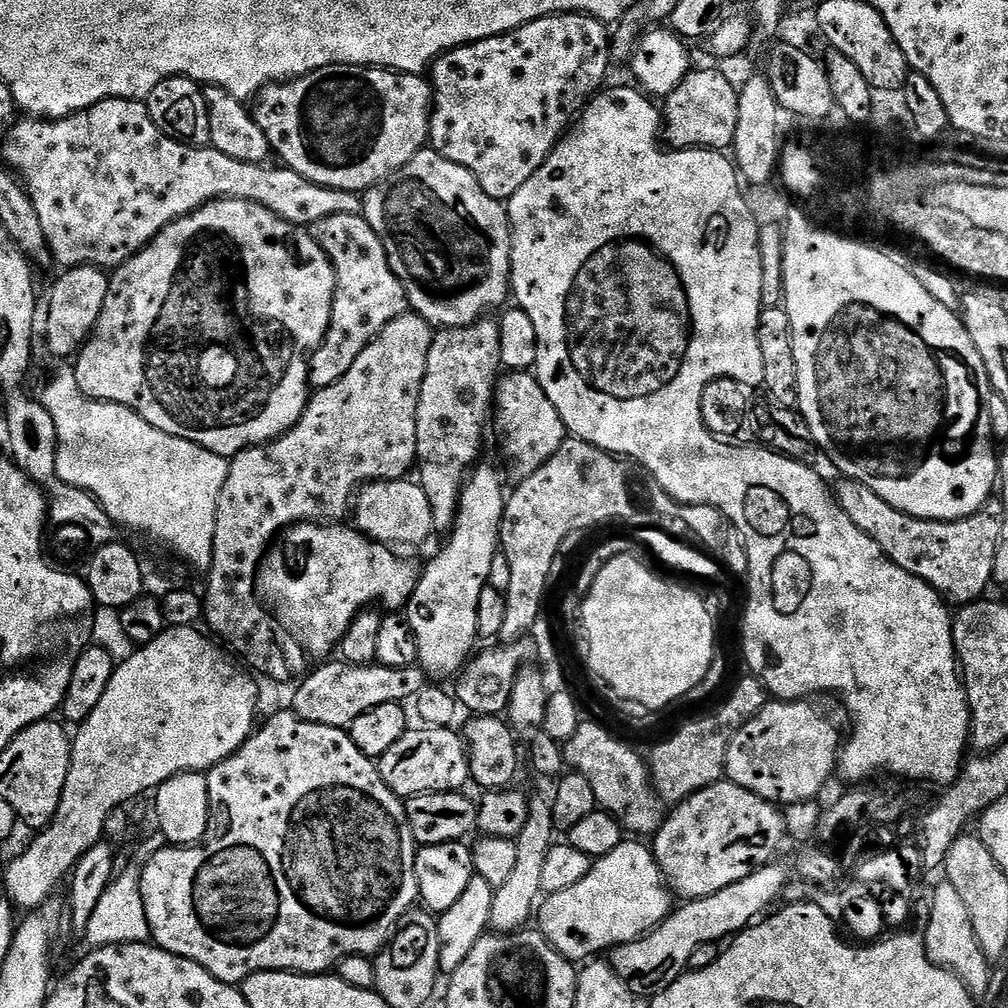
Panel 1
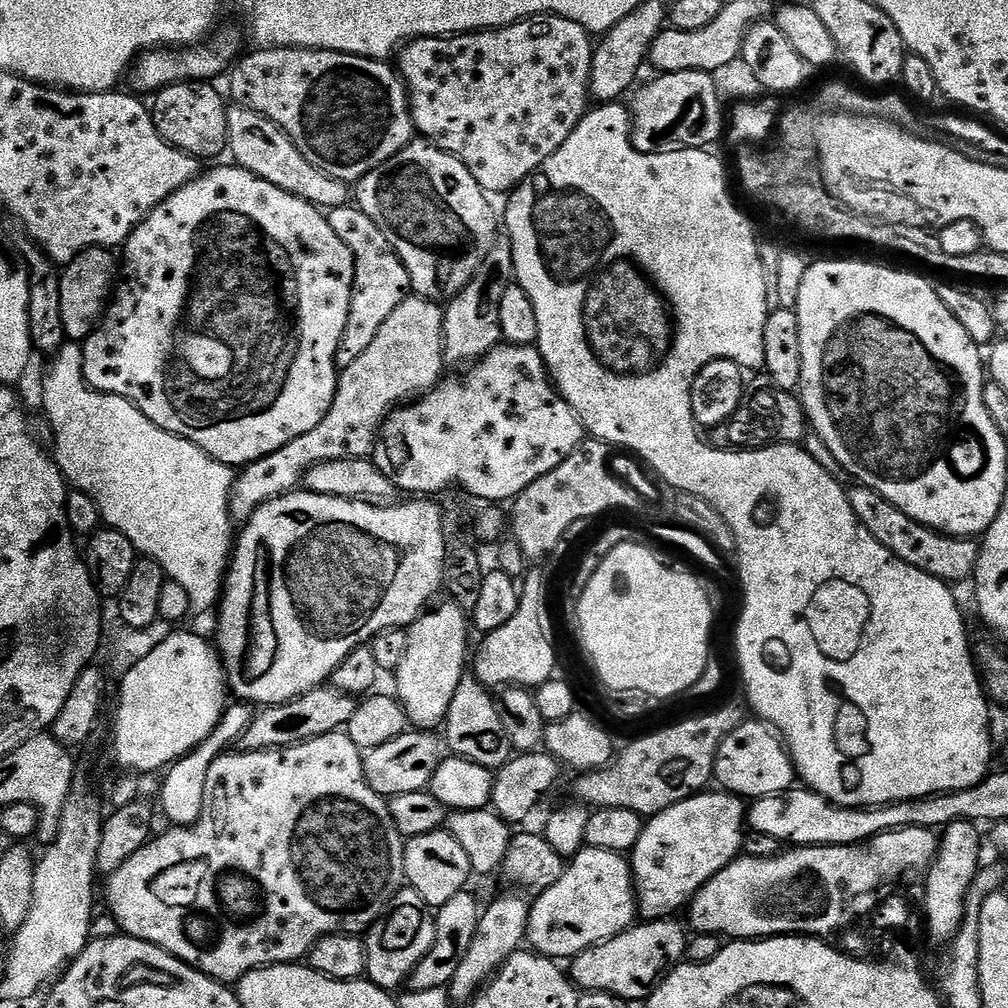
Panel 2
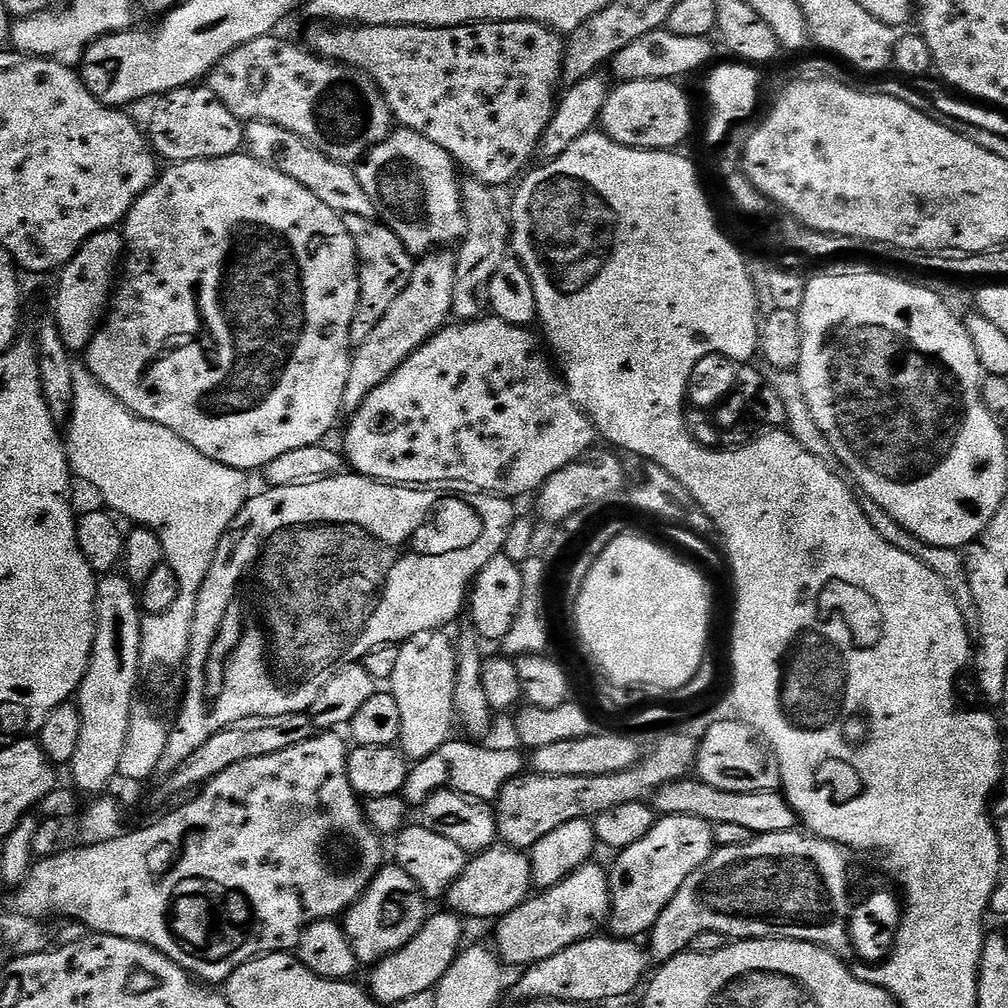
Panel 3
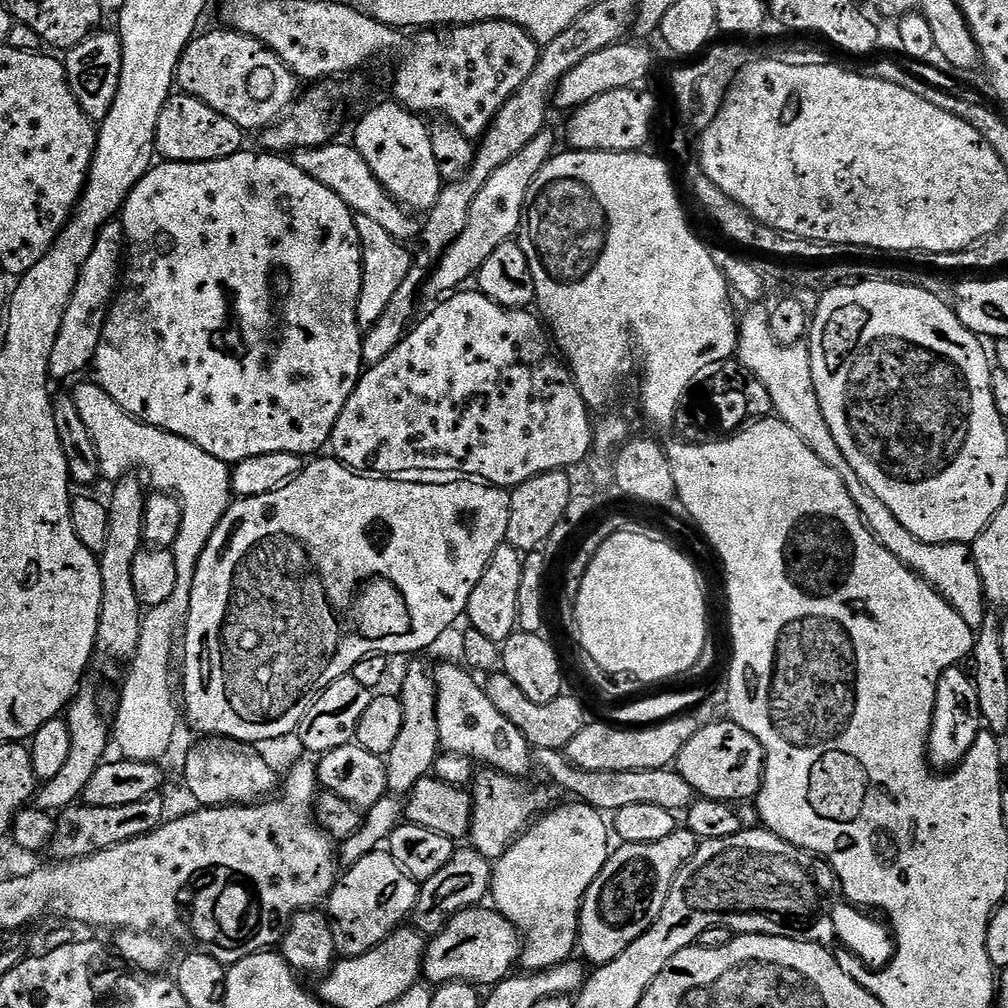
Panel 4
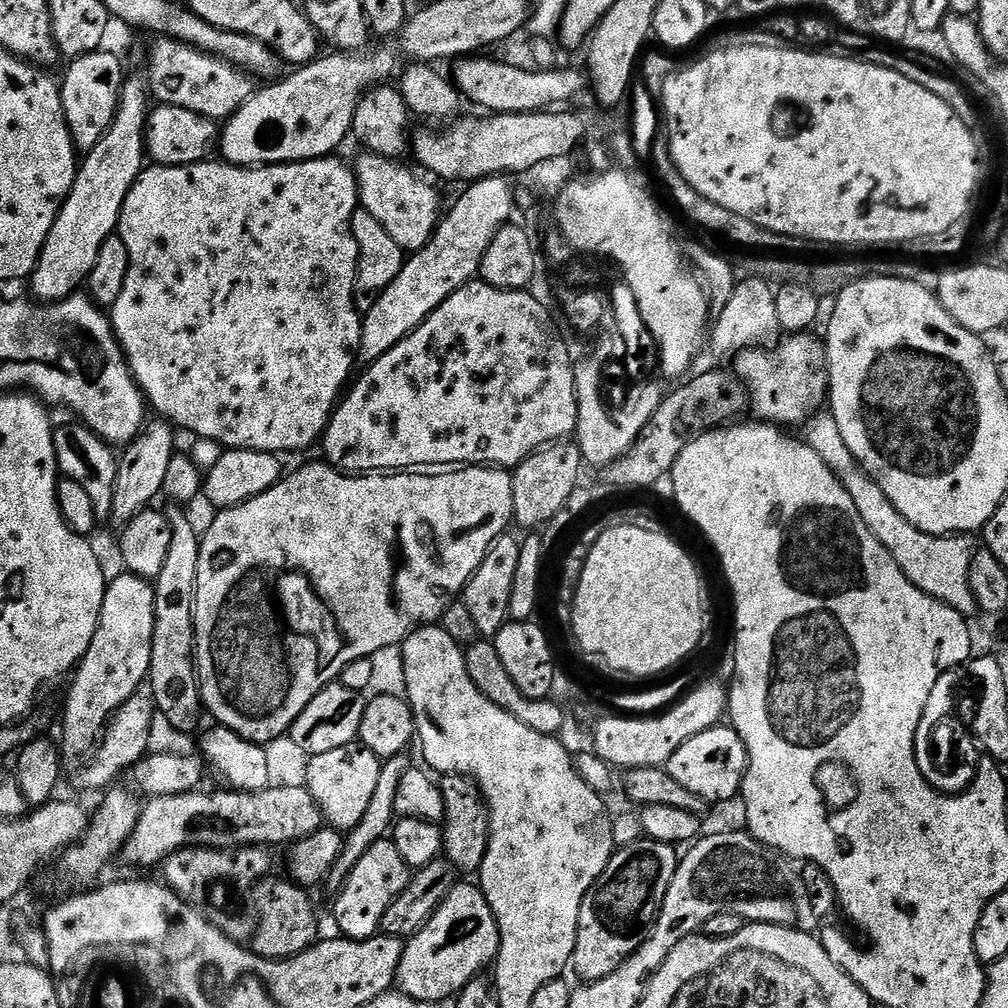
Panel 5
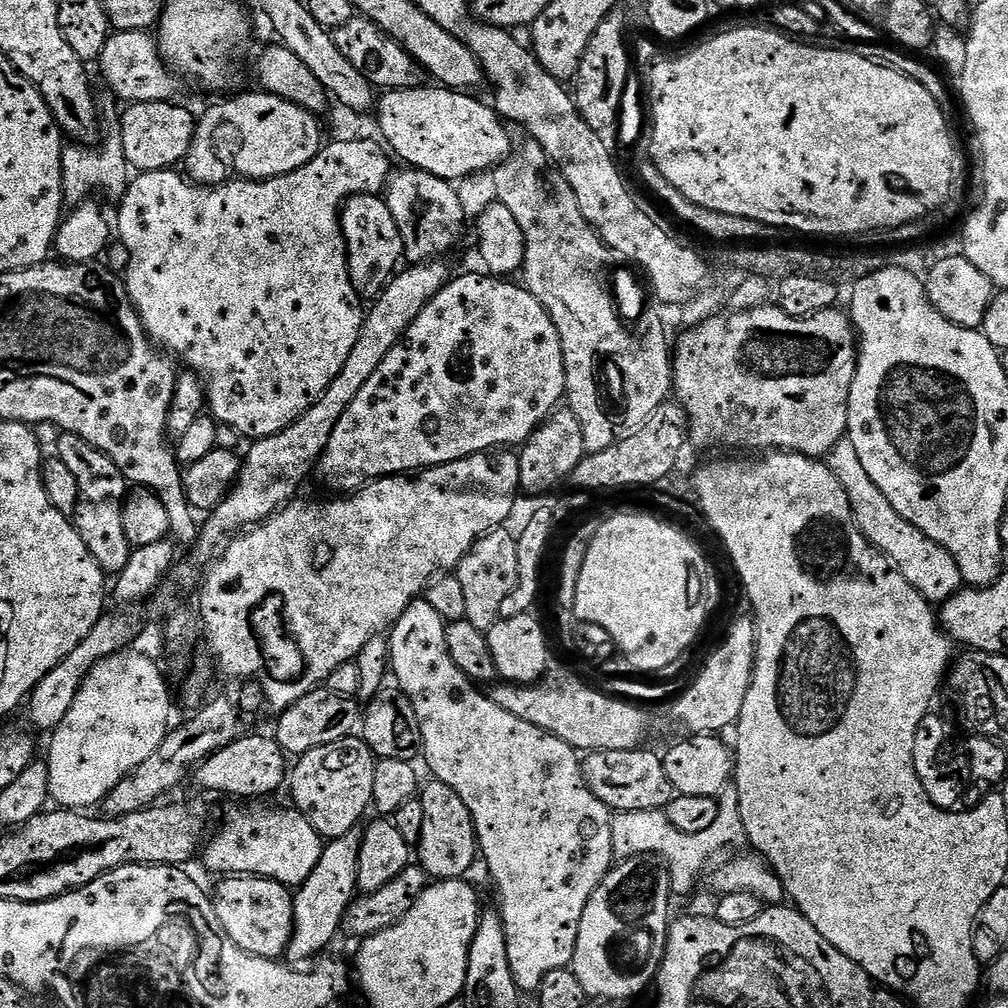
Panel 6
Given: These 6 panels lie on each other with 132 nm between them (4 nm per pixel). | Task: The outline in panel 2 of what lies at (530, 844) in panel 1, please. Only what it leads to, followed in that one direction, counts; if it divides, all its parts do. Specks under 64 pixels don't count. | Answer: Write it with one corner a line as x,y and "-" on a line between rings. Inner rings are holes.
504,896
485,907
480,913
478,930
474,934
474,942
470,942
470,950
466,950
466,958
462,958
451,984
447,987
449,997
460,1004
467,1005
472,997
495,976
505,960
509,960
521,951
528,935
529,901
520,896

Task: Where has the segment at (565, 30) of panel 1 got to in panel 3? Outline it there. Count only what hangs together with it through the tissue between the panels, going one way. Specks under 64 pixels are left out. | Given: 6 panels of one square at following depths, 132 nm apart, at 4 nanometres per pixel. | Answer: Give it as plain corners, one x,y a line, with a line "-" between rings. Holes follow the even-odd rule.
497,20
482,24
459,24
453,28
425,28
423,24
362,24
357,26
343,22
336,22
331,26
325,26
320,22
312,22
309,25
306,44
311,51
317,56
324,57
325,60
348,64
351,68
361,68
382,90
392,111
393,121
401,128
409,128
411,132
422,134
422,138
430,138
434,146
442,146
442,150
449,152
463,171
464,168
468,171
467,175
471,179
480,180
489,186
508,184
512,179
515,181
533,163
531,162
532,155
535,157
539,153
540,140
544,136
546,126
552,121
552,115
556,112
558,103
556,87
561,87
562,84
566,40
561,33
554,32
544,24
533,20

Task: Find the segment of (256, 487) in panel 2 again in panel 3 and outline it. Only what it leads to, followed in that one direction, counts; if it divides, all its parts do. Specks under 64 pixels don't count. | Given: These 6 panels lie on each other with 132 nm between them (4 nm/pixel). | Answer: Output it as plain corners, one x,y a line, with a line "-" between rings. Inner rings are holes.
437,250
421,256
415,261
410,282
390,310
386,310
386,318
378,322
366,342
355,345
350,362
350,378
346,378
346,394
343,411
351,414
357,412
365,398
372,393
414,350
418,350
436,332
449,323
454,302
454,274
456,273
456,252

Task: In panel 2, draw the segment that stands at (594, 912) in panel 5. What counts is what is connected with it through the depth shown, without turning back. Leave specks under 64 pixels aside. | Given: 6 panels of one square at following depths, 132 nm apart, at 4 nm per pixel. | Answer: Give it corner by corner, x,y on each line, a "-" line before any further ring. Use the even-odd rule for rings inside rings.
705,790
697,795
686,798
682,802
678,802
674,806
670,806
666,810
662,810
657,816
651,817
645,823
642,834
638,838
638,842
633,846
630,853
630,863
632,866
632,887
636,889
636,906
639,915
643,917
645,921
650,920
666,920
677,915
676,911
683,909
685,905
691,901
696,892
702,886
706,886
706,882
710,882
716,874
722,871
731,860
736,859
741,855
744,841
746,839
746,804
739,796
733,796
731,792
725,792
723,790

